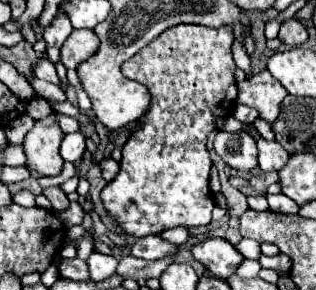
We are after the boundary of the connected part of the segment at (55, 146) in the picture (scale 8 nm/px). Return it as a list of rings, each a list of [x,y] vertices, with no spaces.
[[[47,116],[37,120],[33,130],[27,134],[23,148],[27,156],[27,168],[37,176],[59,176],[63,168],[63,158],[59,154],[59,146],[63,140],[63,132],[55,122],[55,116]]]

